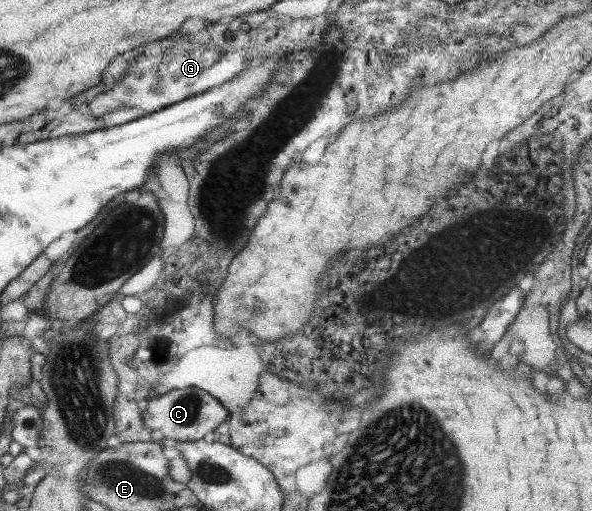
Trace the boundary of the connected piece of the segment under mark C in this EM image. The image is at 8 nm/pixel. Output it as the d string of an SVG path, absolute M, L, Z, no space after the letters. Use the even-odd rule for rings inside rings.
M190 386L184 389L172 389L156 397L150 395L149 400L145 401L140 418L146 428L150 431L160 431L164 438L174 439L176 442L196 441L228 420L229 413L224 406L203 389Z

